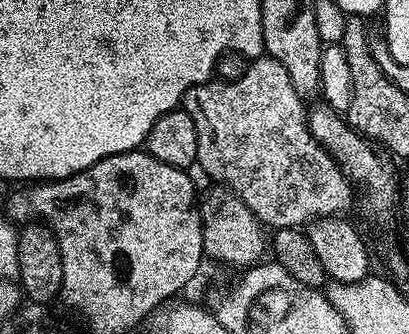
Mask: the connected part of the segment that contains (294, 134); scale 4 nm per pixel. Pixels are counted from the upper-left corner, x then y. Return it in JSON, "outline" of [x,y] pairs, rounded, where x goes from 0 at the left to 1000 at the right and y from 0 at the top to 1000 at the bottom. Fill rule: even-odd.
{"outline":[[[636,171],[606,186],[599,225],[570,243],[509,243],[479,254],[452,278],[445,329],[472,350],[482,386],[482,500],[528,551],[555,560],[653,686],[687,680],[748,683],[770,656],[797,644],[836,647],[866,602],[863,548],[831,509],[817,467],[768,416],[753,368],[743,299],[733,296],[697,195],[660,171]]]}

